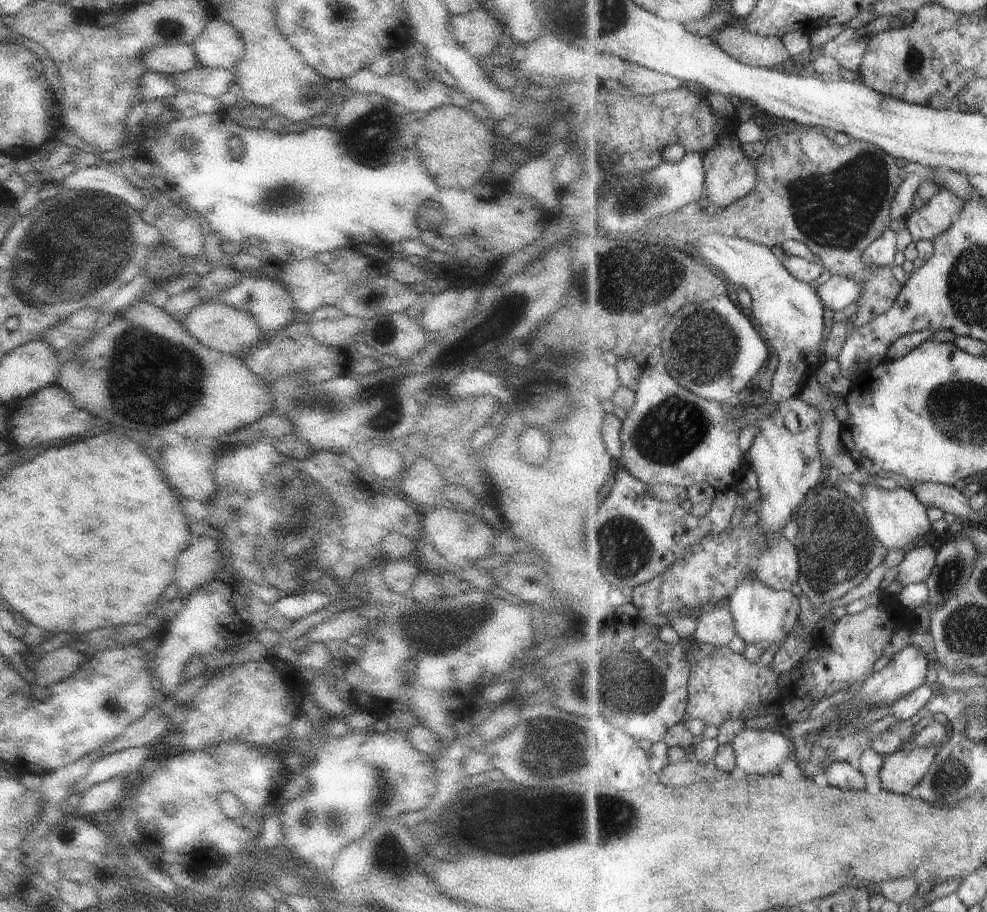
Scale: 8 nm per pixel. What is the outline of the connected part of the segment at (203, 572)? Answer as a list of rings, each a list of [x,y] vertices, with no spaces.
[[[199,537],[177,557],[175,584],[179,587],[179,598],[186,600],[201,585],[216,577],[221,566],[220,545],[211,537]]]

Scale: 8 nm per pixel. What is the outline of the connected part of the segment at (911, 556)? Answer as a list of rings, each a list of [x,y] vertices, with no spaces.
[[[930,544],[919,546],[915,551],[908,552],[905,560],[897,567],[897,580],[902,587],[923,582],[932,573],[936,563],[937,550]]]

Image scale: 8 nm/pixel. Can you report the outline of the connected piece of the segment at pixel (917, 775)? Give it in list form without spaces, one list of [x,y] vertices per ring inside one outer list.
[[[939,748],[899,749],[886,757],[879,774],[883,789],[908,794],[926,777]]]

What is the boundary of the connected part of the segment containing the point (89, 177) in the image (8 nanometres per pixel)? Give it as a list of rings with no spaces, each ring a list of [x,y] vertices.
[[[101,165],[77,167],[65,176],[61,183],[65,189],[74,191],[88,190],[107,193],[122,200],[137,212],[141,211],[147,199],[119,172]]]

